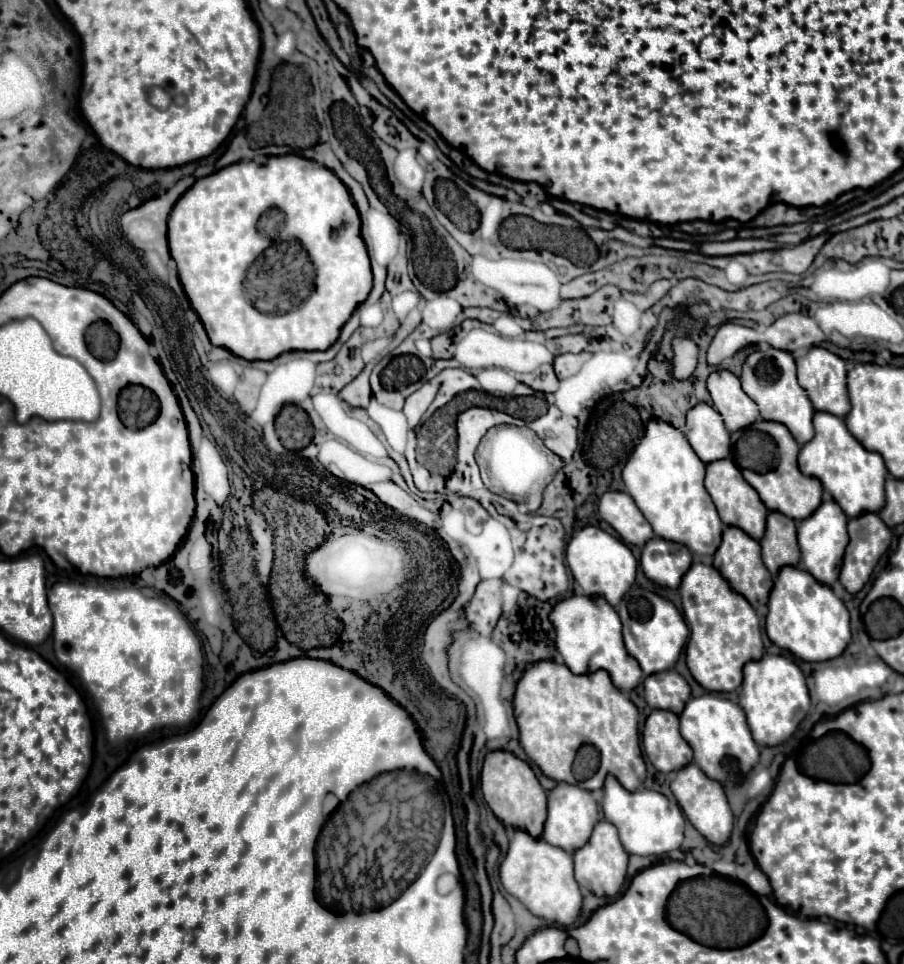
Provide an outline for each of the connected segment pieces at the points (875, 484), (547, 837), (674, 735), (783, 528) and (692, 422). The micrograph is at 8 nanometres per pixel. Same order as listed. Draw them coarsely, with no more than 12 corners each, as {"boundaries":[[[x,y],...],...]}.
{"boundaries":[[[815,412],[799,468],[855,518],[885,506],[887,468],[843,418]],[[567,782],[547,792],[541,838],[565,852],[589,840],[599,808]],[[653,710],[643,748],[659,772],[693,760],[679,716]],[[769,512],[761,556],[775,576],[797,566],[795,520]],[[709,404],[687,412],[685,436],[705,462],[729,456],[721,414]]]}

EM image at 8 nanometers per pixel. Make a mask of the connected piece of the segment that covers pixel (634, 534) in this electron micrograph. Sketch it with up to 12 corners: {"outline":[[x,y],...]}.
{"outline":[[605,492],[599,514],[627,544],[653,538],[627,492]]}

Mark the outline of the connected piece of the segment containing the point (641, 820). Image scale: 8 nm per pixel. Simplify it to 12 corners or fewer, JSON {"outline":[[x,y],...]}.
{"outline":[[609,774],[601,808],[629,854],[683,842],[679,804]]}

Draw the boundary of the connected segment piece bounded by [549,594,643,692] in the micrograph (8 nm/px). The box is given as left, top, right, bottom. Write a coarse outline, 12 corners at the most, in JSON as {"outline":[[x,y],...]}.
{"outline":[[573,594],[549,612],[573,674],[607,670],[625,692],[643,678],[615,608]]}

